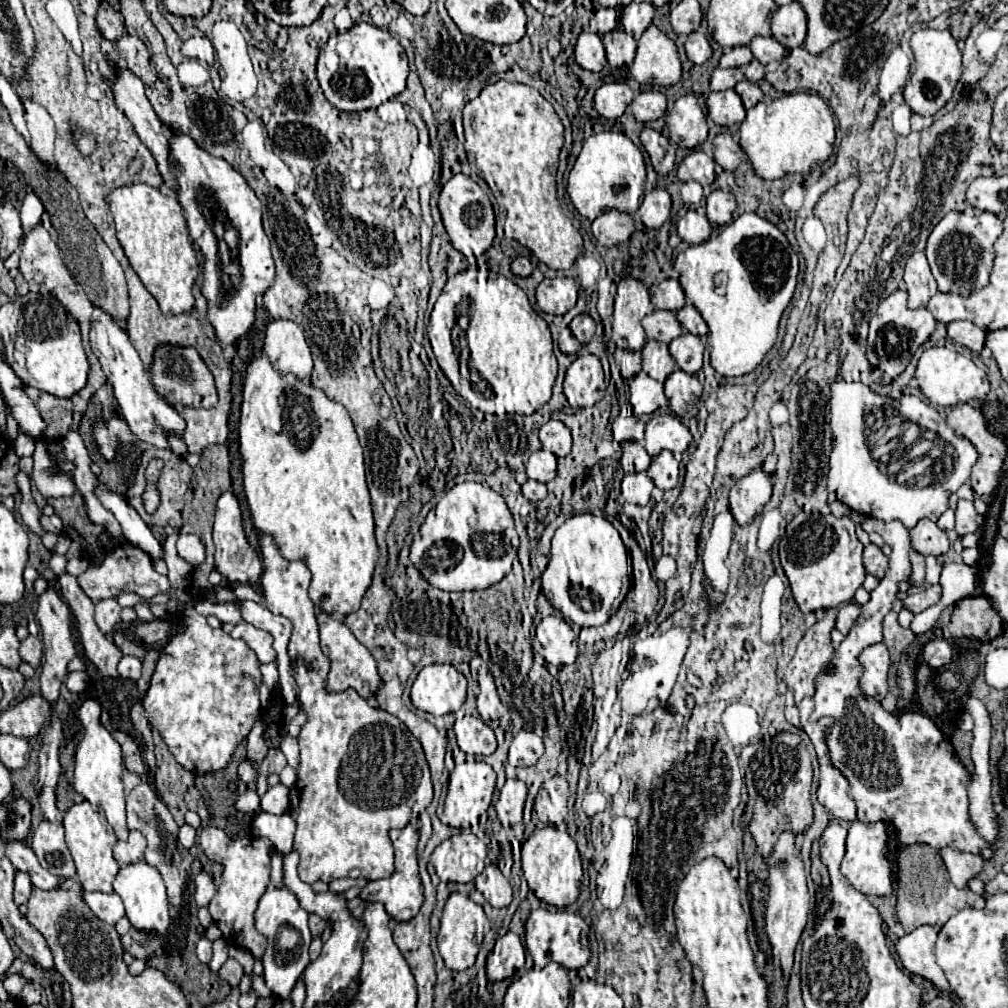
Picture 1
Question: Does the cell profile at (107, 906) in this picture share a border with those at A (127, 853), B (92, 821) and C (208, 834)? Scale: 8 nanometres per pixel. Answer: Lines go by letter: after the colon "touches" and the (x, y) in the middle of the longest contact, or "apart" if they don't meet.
A: apart
B: touches (99, 890)
C: apart

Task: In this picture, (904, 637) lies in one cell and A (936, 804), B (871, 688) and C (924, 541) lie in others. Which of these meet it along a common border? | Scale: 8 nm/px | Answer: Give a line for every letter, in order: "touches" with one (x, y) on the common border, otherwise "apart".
A: touches (882, 623)
B: touches (886, 646)
C: apart

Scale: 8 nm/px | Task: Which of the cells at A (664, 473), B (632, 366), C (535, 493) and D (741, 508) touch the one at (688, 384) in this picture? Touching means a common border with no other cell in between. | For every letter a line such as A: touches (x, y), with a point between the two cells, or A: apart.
A: apart
B: apart
C: apart
D: apart

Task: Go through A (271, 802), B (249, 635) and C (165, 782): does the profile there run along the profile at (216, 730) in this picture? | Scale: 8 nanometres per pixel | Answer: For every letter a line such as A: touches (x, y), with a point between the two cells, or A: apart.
A: apart
B: touches (248, 646)
C: touches (171, 752)

